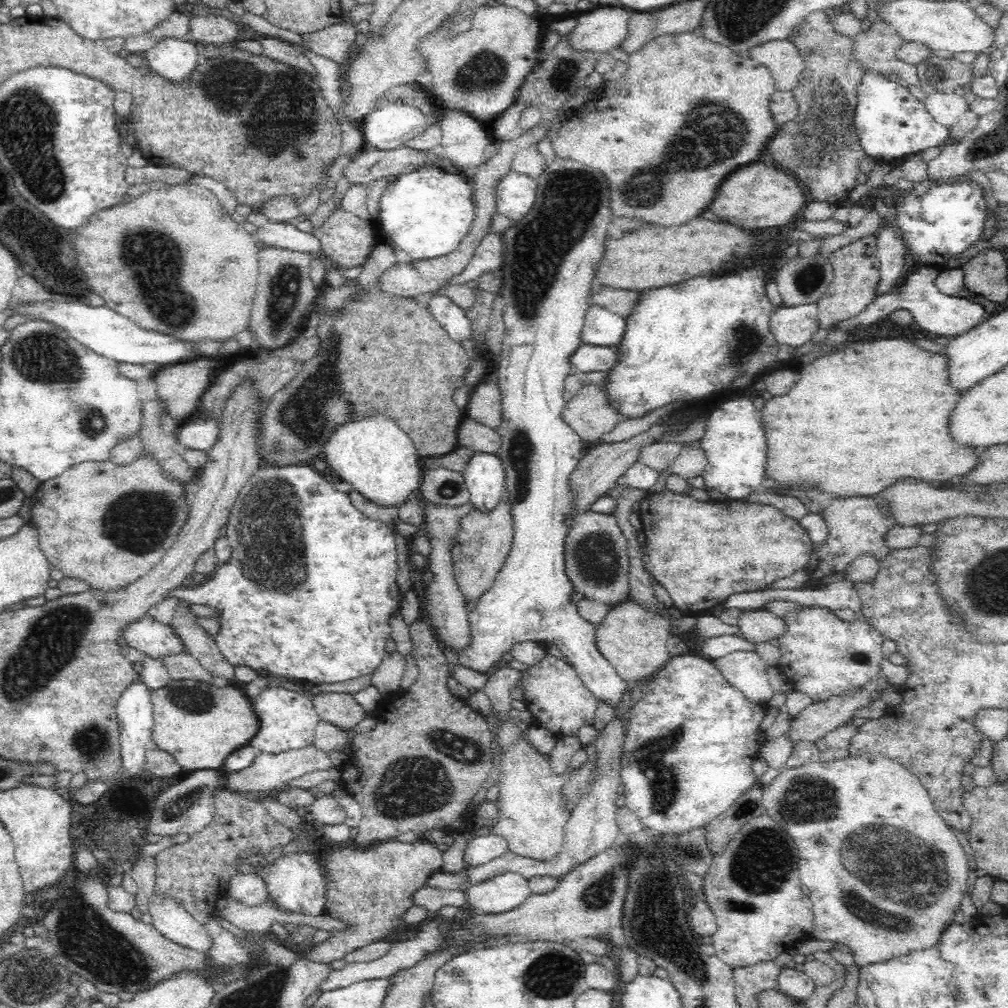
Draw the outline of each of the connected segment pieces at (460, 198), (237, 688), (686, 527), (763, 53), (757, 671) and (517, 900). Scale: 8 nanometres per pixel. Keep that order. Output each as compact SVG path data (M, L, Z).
M445 164L429 165L416 170L408 170L392 179L381 196L378 229L381 236L387 237L392 244L406 251L413 260L436 258L436 256L452 252L462 242L472 223L475 222L476 209L473 183L470 184L464 175L460 175L458 171L456 173Z
M212 675L210 680L170 678L163 688L150 689L150 700L154 715L150 741L167 750L187 774L199 770L216 771L235 750L248 745L259 730L259 715L255 711L254 701L234 679L221 680L216 675Z
M659 489L644 497L639 505L647 544L643 552L646 568L669 592L677 614L696 615L700 610L720 605L734 592L765 589L778 578L792 576L796 570L806 566L814 550L802 519L786 516L780 508L770 504L721 496L698 501L685 493Z
M788 39L770 40L752 46L747 55L771 69L775 76L777 90L792 91L804 68L802 52Z
M734 650L715 660L730 684L743 689L751 700L768 703L773 691L766 675L767 665L754 650Z
M511 869L482 881L472 881L466 892L468 905L486 914L513 910L533 894L528 878Z

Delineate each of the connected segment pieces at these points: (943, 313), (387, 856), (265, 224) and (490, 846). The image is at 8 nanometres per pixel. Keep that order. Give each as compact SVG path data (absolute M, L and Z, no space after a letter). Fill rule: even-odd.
M928 267L913 270L908 273L902 284L895 285L888 292L880 293L858 316L834 325L834 328L852 332L858 326L872 325L884 319L898 308L906 308L911 312L913 320L921 326L922 330L950 337L974 328L988 317L982 304L978 304L974 300L968 300L968 298L960 298L958 295L954 296L940 292L934 283L937 274L938 272Z
M396 837L380 844L344 846L325 854L324 913L344 924L344 930L332 930L321 943L310 950L315 960L332 962L344 959L348 952L379 941L396 932L406 922L406 915L417 904L416 892L443 866L443 852L429 842L401 842Z
M254 210L245 217L245 220L256 226L255 238L262 240L264 244L276 244L282 248L302 248L310 252L316 251L321 246L316 235L299 230L296 224L291 224L290 221L272 222L267 216Z
M490 832L470 837L462 850L462 857L468 867L476 867L501 856L506 850L507 842Z

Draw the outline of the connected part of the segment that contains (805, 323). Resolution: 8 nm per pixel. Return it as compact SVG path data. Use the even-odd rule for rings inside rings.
M818 301L800 306L778 307L772 313L769 322L774 340L793 347L808 342L818 329L816 325L818 311Z

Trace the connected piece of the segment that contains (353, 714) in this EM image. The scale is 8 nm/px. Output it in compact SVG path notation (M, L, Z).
M318 692L310 695L319 718L324 718L349 730L358 724L366 712L362 705L348 692Z

